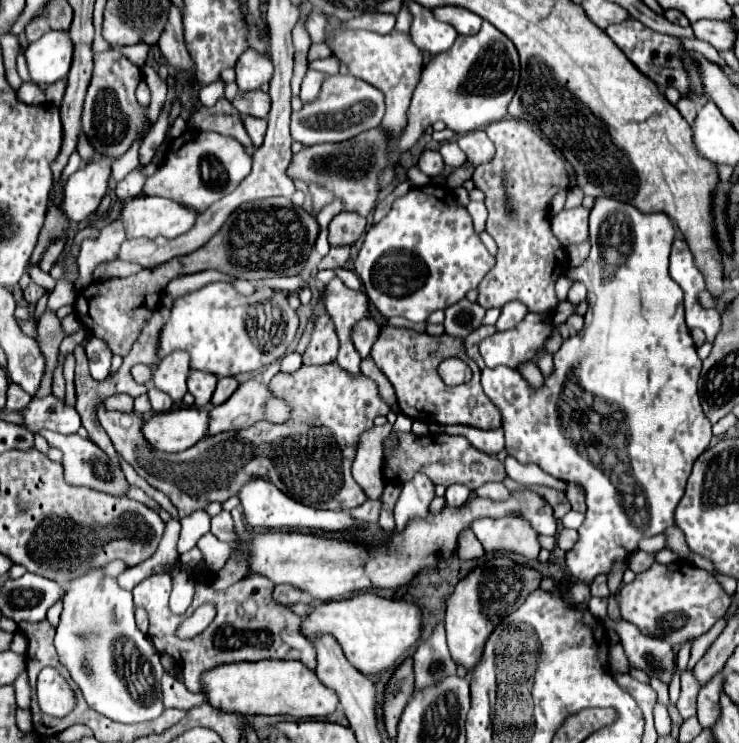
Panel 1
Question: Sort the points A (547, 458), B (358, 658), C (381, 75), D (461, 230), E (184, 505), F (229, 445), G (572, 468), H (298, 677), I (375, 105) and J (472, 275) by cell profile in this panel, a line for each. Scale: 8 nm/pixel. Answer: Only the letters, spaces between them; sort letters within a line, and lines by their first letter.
A G
B
C
D J
E F
H
I

